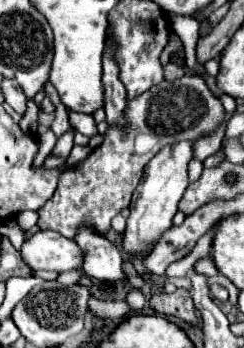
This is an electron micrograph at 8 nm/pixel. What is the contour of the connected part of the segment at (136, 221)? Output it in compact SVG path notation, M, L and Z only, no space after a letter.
M179 141L173 145L165 145L145 167L143 179L133 193L131 199L131 215L127 219L127 229L123 237L123 247L131 255L143 255L151 249L151 245L159 239L159 235L169 229L173 223L173 215L177 213L177 205L189 187L189 161L193 159L193 141Z

